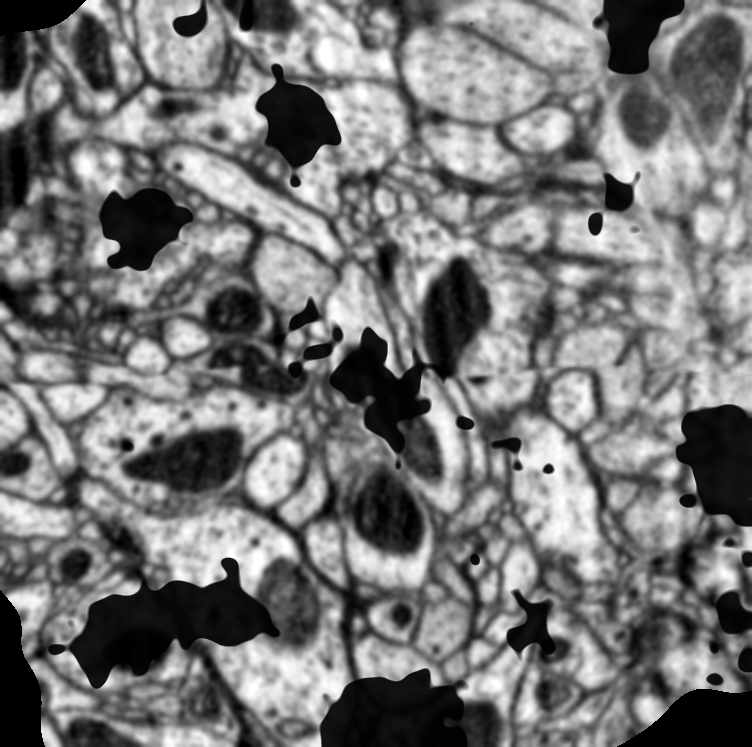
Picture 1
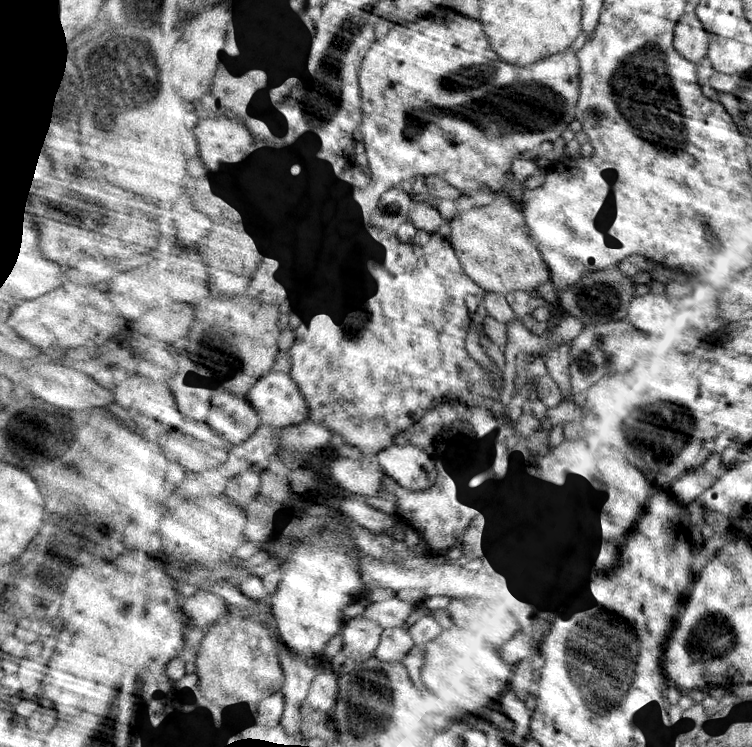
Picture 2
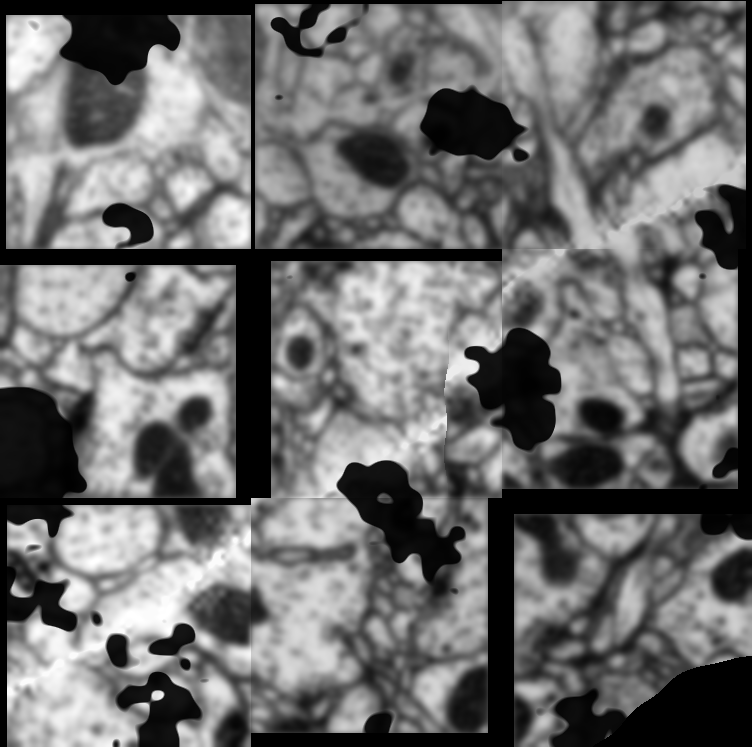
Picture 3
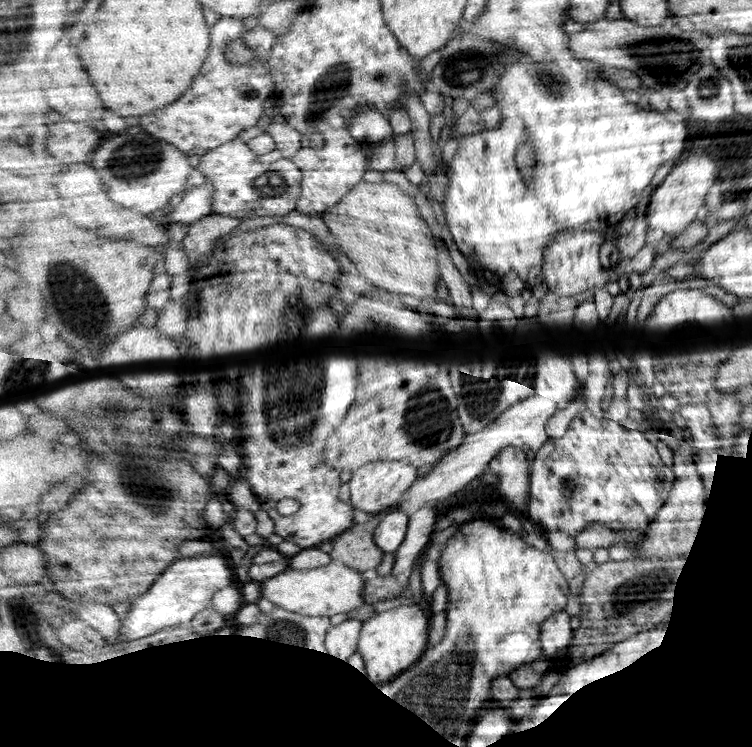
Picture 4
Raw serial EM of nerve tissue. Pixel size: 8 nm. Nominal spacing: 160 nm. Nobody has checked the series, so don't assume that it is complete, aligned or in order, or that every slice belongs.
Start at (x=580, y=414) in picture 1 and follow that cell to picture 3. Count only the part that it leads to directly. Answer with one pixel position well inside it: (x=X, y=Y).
(x=425, y=213)

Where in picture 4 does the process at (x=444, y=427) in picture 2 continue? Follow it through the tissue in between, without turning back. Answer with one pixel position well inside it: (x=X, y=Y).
(x=287, y=406)

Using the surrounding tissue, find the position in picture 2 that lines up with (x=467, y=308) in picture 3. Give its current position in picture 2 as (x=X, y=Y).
(x=415, y=401)

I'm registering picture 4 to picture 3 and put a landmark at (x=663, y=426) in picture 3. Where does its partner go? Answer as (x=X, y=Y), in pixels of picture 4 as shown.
(x=451, y=464)

